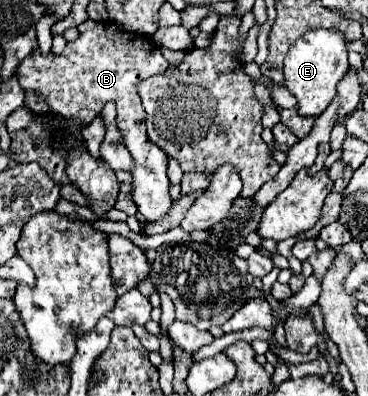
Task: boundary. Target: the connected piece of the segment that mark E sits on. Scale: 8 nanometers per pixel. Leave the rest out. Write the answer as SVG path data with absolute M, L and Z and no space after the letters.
M309 30L297 42L291 46L285 66L283 66L283 78L287 90L297 98L297 114L303 116L317 116L329 102L333 100L337 82L345 76L349 70L347 60L347 42L343 40L343 34L337 30Z

